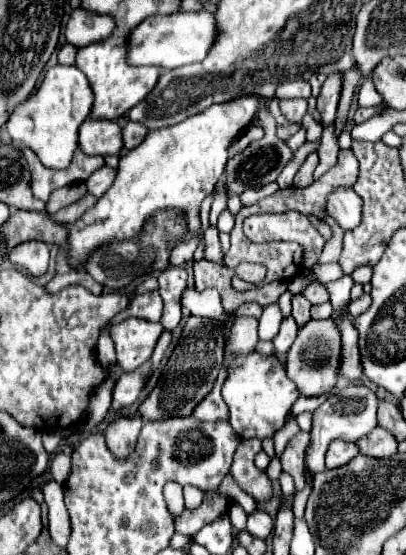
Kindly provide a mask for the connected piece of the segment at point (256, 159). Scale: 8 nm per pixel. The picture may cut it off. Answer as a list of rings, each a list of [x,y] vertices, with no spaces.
[[[262,109],[262,113],[258,113],[258,123],[264,127],[264,137],[260,141],[250,143],[244,151],[236,153],[226,163],[224,179],[226,179],[226,191],[230,197],[240,195],[250,187],[260,187],[260,185],[268,185],[268,183],[276,181],[276,177],[280,175],[280,171],[292,157],[292,149],[286,145],[286,141],[276,137],[276,121],[266,109]]]

